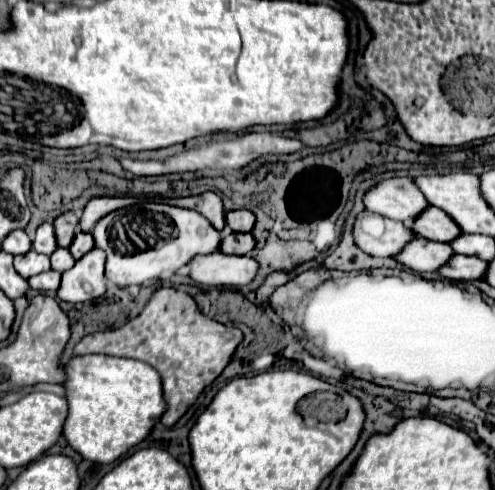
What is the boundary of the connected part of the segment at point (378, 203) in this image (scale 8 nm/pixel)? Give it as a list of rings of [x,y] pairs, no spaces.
[[[412,178],[384,180],[366,192],[364,204],[366,210],[392,220],[400,220],[404,224],[412,224],[412,220],[420,216],[424,208],[430,208],[428,200],[424,200],[424,194],[416,188]]]

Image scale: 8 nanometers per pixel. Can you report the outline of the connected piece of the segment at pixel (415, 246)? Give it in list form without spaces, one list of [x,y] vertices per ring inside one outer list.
[[[418,238],[418,240],[412,240],[400,252],[400,256],[396,256],[396,260],[418,272],[436,272],[436,268],[444,266],[454,254],[456,252],[452,252],[450,244]]]

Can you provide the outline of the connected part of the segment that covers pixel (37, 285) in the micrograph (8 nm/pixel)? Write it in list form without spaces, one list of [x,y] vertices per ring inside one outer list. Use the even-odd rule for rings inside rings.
[[[50,270],[50,272],[44,272],[44,274],[32,276],[32,280],[28,278],[28,282],[38,292],[56,292],[56,288],[60,288],[60,276],[62,276],[60,272]]]

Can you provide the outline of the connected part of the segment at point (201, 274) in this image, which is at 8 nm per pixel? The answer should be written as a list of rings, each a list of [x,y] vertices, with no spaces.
[[[222,252],[196,256],[190,262],[190,276],[202,286],[246,286],[260,270],[252,256],[228,256]]]

